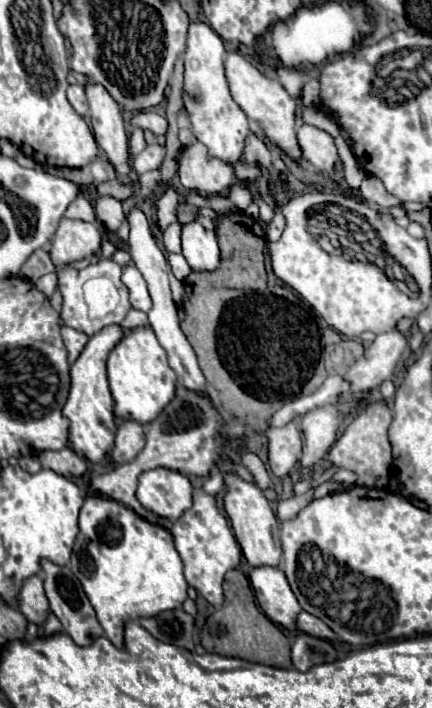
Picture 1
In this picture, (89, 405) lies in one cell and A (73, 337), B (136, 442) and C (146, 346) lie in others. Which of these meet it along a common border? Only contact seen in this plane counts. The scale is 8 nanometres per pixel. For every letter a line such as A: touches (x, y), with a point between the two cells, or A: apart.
A: touches (81, 351)
B: touches (114, 442)
C: touches (107, 375)

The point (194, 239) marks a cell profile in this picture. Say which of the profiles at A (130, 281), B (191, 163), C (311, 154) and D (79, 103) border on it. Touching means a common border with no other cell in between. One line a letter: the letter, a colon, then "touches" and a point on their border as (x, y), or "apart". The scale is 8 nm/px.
A: apart
B: apart
C: apart
D: apart

